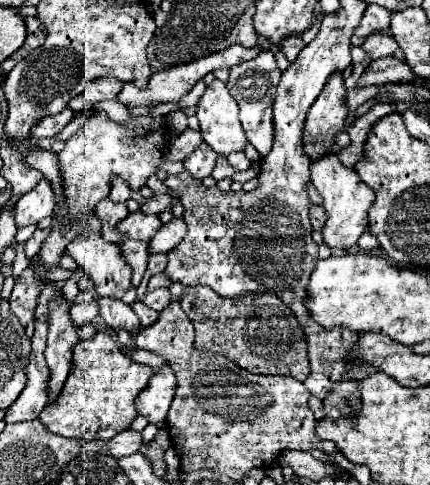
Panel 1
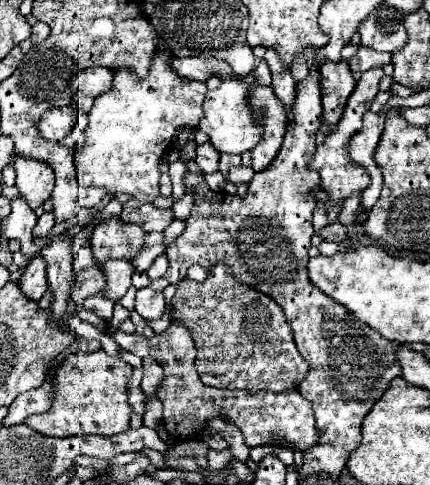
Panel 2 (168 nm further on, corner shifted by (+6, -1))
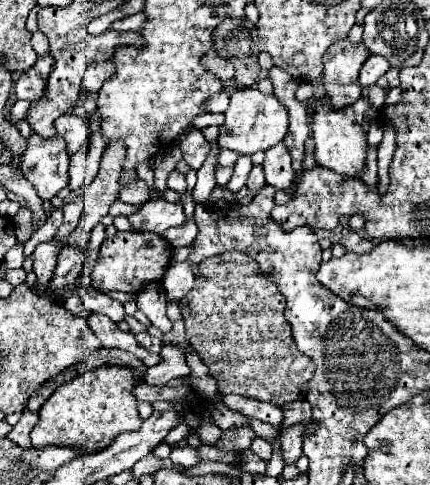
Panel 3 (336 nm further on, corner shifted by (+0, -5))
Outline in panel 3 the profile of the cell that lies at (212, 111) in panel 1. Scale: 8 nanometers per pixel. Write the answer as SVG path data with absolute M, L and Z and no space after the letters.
M256 87L238 89L230 95L230 107L226 109L226 121L220 127L218 145L234 149L240 155L254 155L280 143L288 133L288 109L276 99L276 95L264 95Z

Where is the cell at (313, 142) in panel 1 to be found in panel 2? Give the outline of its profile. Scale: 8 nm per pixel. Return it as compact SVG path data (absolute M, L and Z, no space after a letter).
M324 61L320 65L320 87L322 87L322 125L336 127L356 81L346 61Z

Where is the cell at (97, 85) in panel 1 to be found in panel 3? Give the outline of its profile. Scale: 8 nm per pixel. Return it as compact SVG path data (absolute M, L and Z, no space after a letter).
M102 61L102 63L94 63L86 69L84 73L84 87L90 93L98 93L100 87L104 85L104 81L108 81L112 75L116 73L114 63L112 61Z

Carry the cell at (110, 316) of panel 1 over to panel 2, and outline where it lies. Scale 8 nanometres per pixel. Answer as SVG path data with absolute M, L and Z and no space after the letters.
M94 295L94 297L88 297L84 301L84 307L94 311L98 317L110 321L112 319L112 307L114 307L114 301L108 301L106 297L100 297L100 295Z

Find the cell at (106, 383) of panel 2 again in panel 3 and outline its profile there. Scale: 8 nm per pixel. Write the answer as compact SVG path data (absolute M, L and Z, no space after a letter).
M100 367L60 385L38 411L40 421L30 433L32 447L44 449L48 445L58 445L94 453L106 449L124 431L138 431L142 419L132 389L134 375L126 367Z

